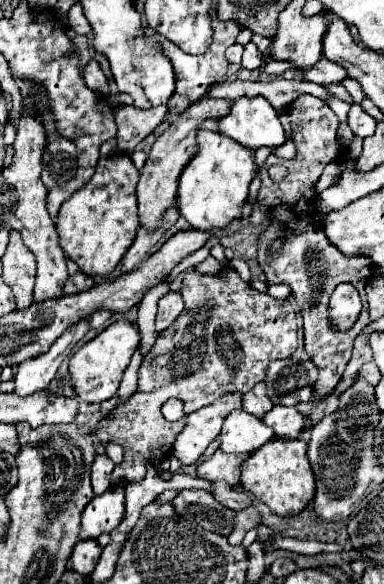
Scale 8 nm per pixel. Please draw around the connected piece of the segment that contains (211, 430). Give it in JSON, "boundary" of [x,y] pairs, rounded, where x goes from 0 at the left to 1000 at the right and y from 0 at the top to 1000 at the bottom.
{"boundary":[[[596,675],[591,682],[576,682],[570,688],[555,688],[549,695],[492,709],[477,747],[461,750],[445,777],[477,798],[508,795],[513,784],[529,777],[529,760],[544,764],[565,750],[570,726],[581,726],[581,716],[617,699],[628,699],[628,675]]]}

